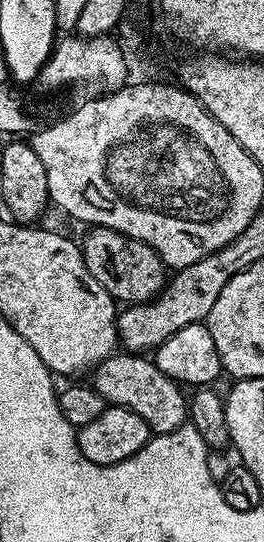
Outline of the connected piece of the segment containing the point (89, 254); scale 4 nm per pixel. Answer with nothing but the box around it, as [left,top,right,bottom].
[81,226,169,305]

